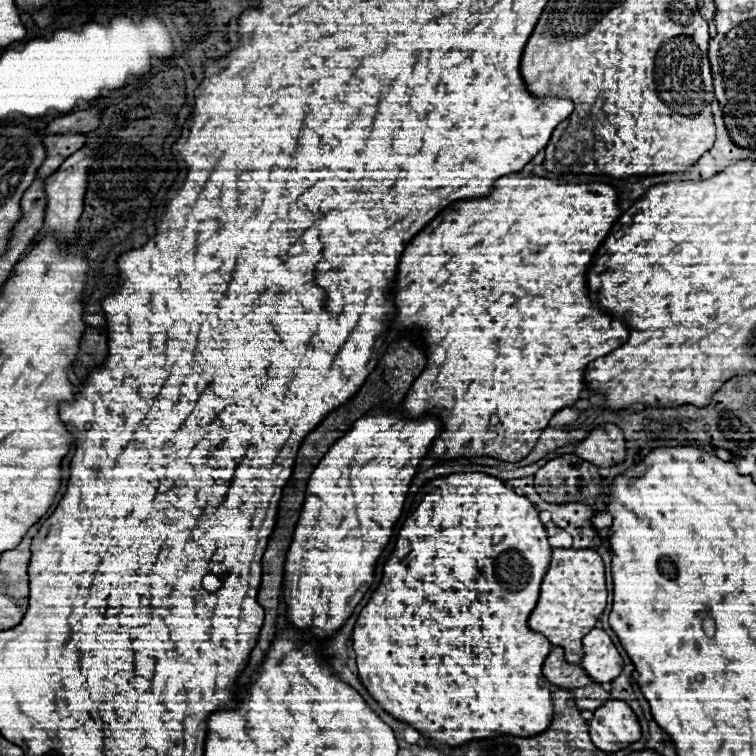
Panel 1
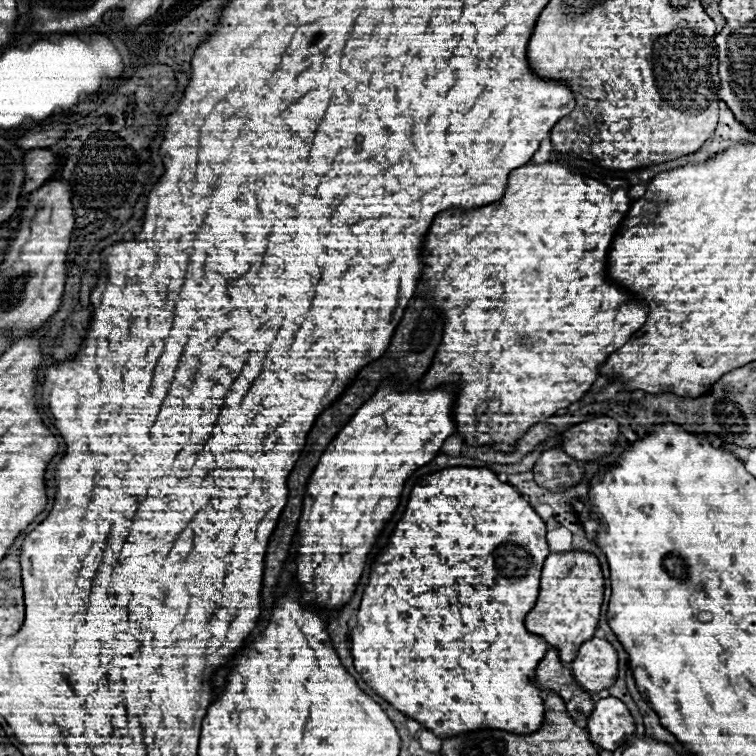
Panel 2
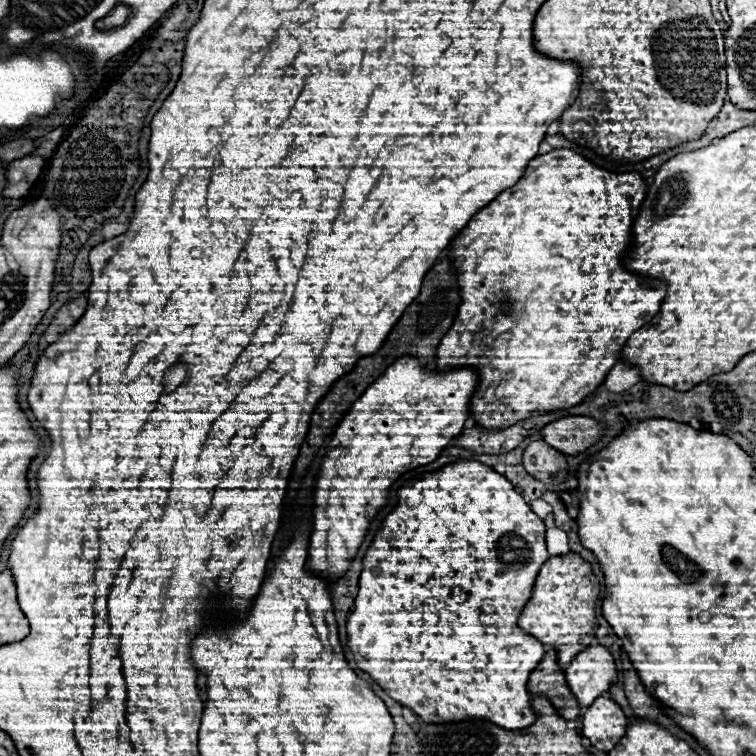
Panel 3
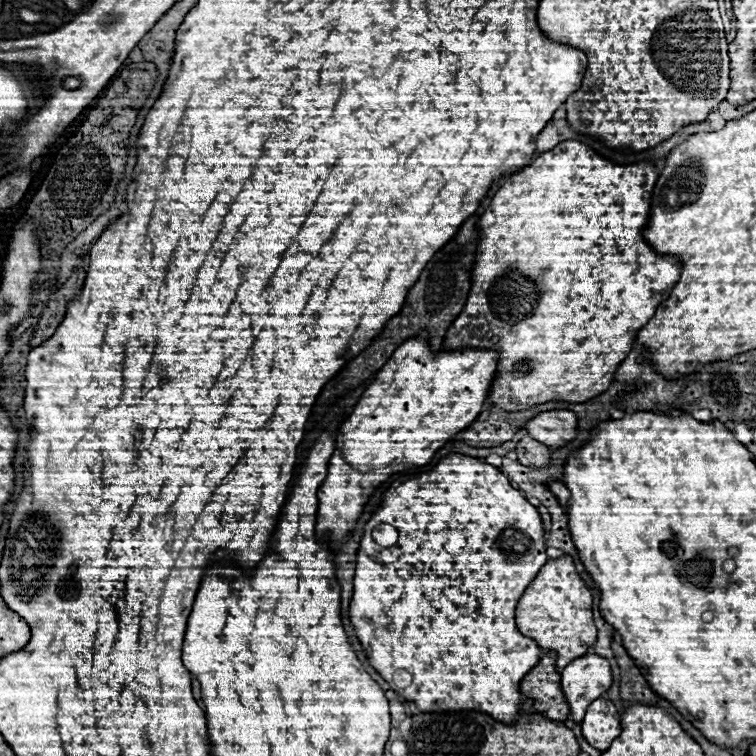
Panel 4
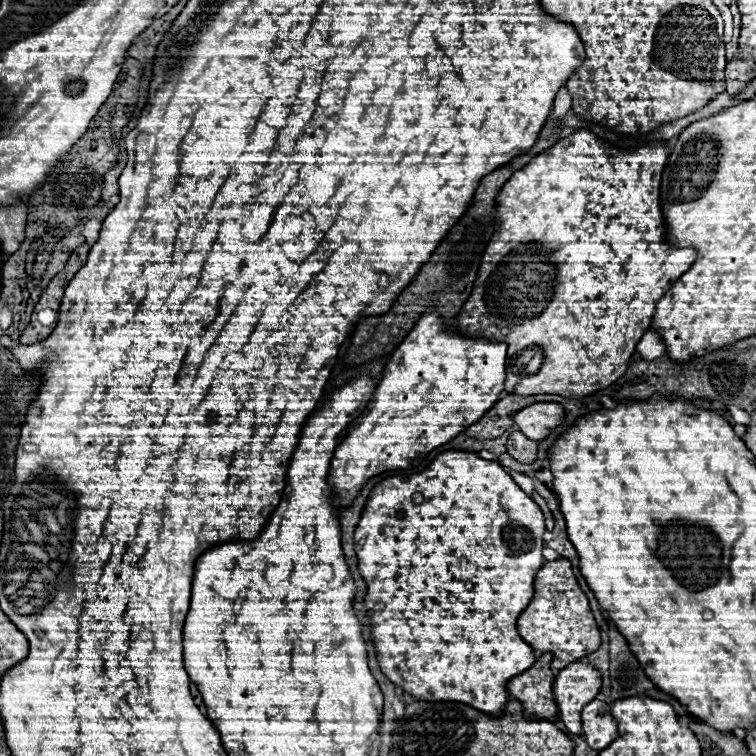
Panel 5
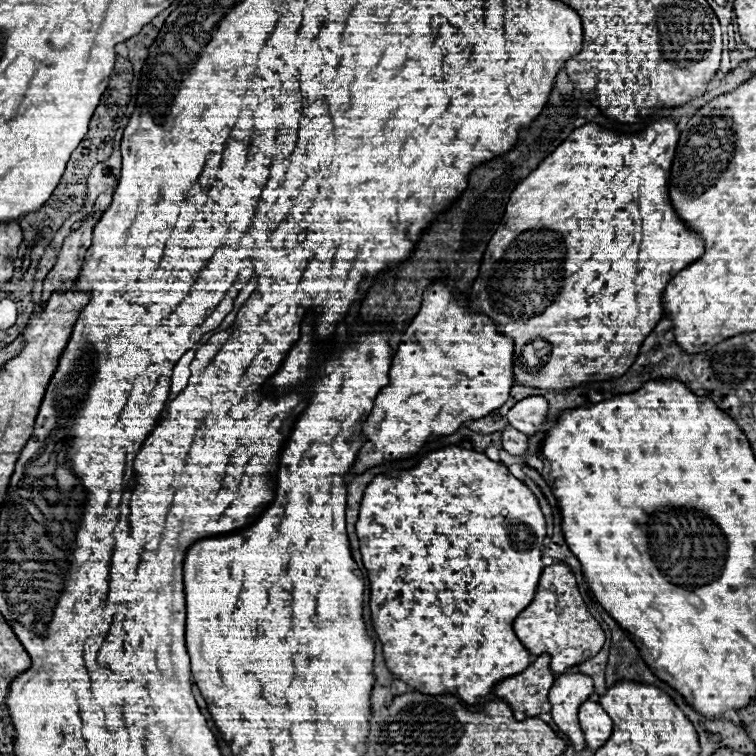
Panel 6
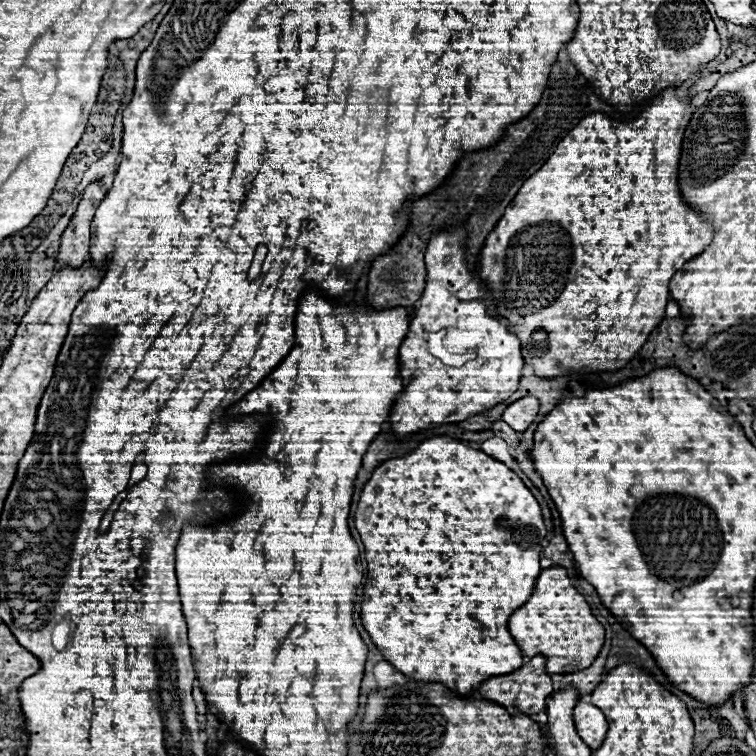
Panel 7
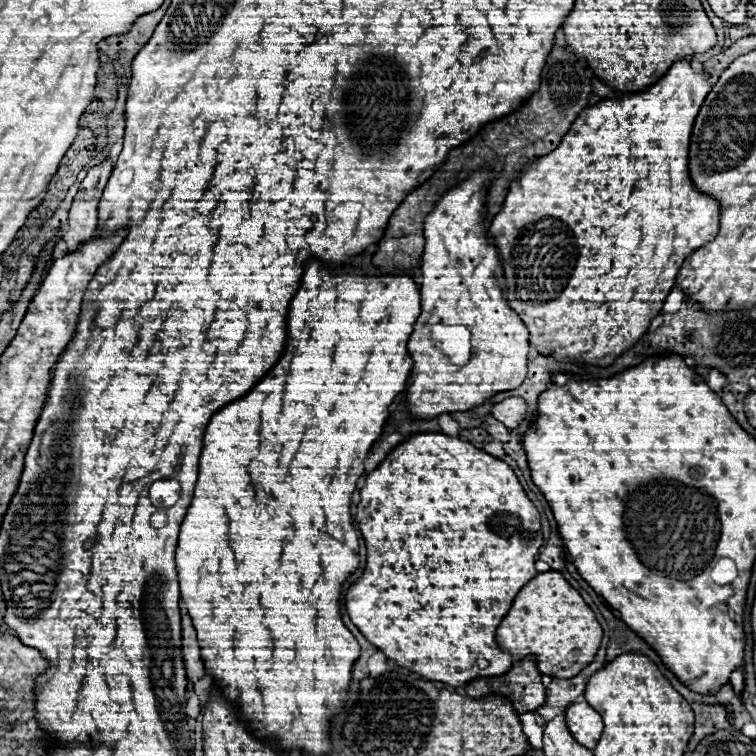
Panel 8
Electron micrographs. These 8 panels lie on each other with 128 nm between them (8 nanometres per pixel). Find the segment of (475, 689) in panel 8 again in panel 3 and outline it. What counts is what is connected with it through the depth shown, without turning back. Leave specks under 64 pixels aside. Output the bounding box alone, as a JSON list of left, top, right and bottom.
[528,650,580,720]

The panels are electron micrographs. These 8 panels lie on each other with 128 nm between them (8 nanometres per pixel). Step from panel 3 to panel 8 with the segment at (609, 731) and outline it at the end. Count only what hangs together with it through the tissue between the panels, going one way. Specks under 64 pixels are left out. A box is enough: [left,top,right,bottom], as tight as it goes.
[566,702,602,748]

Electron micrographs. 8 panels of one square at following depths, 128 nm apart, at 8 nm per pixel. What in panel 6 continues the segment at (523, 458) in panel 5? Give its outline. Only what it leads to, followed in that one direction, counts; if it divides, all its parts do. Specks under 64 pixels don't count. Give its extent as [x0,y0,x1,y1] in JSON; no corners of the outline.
[502,426,528,456]

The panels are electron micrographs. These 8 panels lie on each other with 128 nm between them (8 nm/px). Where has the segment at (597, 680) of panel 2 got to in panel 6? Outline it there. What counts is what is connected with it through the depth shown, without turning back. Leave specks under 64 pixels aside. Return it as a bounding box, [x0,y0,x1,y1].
[550,672,594,752]

